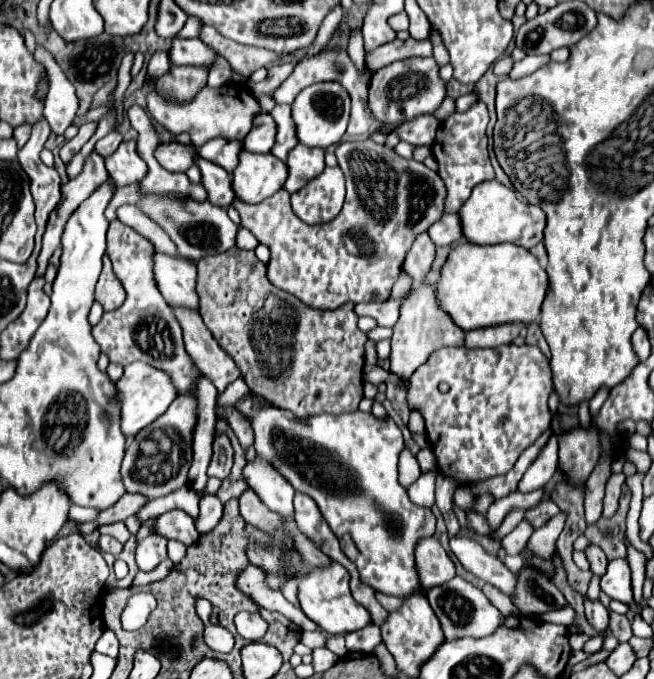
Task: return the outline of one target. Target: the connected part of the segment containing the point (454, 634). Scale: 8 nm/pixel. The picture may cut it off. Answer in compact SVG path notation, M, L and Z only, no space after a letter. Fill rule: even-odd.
M455 576L447 584L429 588L427 600L429 600L433 612L437 614L447 640L461 638L461 636L475 636L475 638L489 636L497 630L497 626L501 624L501 618L503 618L501 612L485 598L485 594L479 588L475 588L473 584L469 584L467 580L463 580L459 576Z

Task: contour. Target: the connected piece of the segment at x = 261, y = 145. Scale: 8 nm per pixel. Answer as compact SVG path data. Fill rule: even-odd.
M261 114L255 118L255 126L243 140L243 146L249 152L271 152L275 144L275 134L277 134L277 124L271 118L271 114Z

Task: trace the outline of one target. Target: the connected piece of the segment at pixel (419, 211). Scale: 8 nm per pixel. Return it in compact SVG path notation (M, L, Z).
M373 140L341 142L335 150L335 156L347 180L347 198L343 210L331 222L309 226L299 220L289 208L289 192L285 188L261 204L245 204L241 200L233 200L233 208L241 216L241 226L245 226L261 244L269 246L271 250L267 264L269 282L293 294L303 304L321 310L333 310L347 302L359 304L371 300L387 300L415 236L425 232L443 216L447 194L445 184L435 170L429 170L425 164L409 166L409 160L401 158L393 150L385 150Z

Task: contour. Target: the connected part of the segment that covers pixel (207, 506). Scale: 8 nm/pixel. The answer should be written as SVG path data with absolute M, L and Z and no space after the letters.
M215 494L203 496L201 504L199 504L199 516L195 520L197 532L199 534L211 532L219 524L221 516L223 516L223 504L221 504L221 500Z

